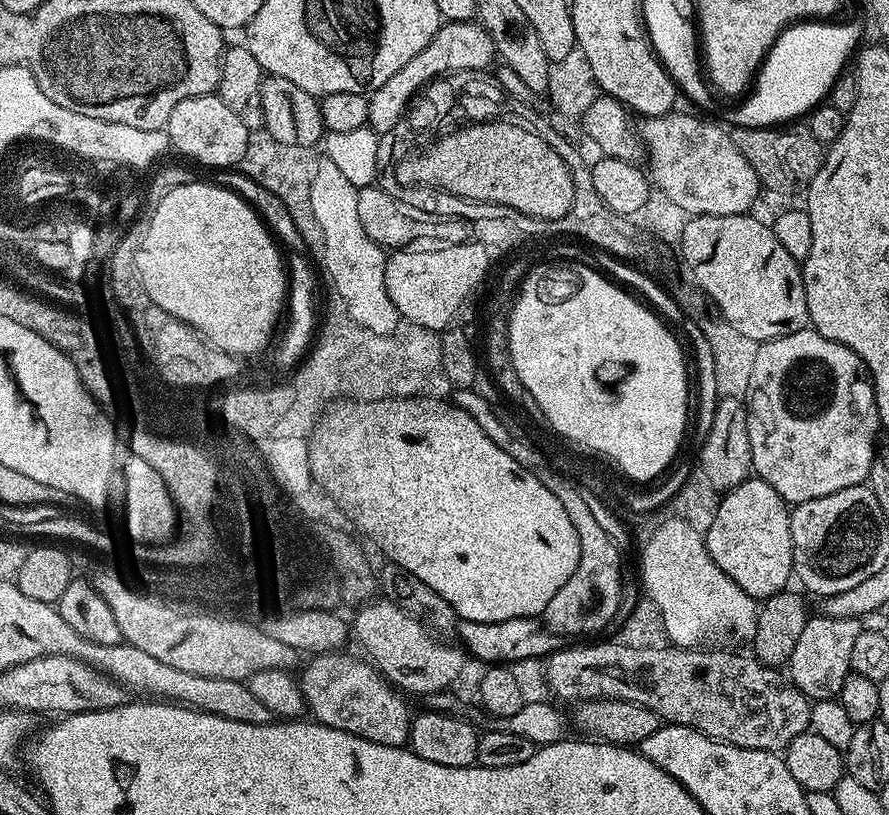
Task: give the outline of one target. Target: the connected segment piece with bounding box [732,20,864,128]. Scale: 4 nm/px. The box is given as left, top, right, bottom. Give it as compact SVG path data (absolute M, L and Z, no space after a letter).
M811 20L792 25L781 32L778 39L772 44L768 55L765 56L765 61L755 77L751 96L732 114L735 127L765 128L789 123L793 121L790 120L792 118L800 115L803 117L806 113L809 113L829 95L833 82L836 81L847 65L845 62L849 54L851 53L850 58L862 42L860 40L864 28L858 22L848 22L845 25L828 23L832 22Z

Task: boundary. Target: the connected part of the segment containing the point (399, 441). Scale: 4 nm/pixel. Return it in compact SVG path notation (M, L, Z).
M448 399L445 404L436 404L436 400L392 400L392 404L344 404L344 408L336 408L336 412L328 412L328 416L324 416L324 424L320 424L320 428L316 428L316 440L312 440L312 468L316 468L314 478L317 485L332 492L332 496L336 496L336 500L340 500L340 504L344 504L344 508L348 508L348 512L352 512L352 516L364 516L364 524L372 524L372 534L376 535L379 540L388 540L388 548L396 548L396 556L404 556L404 565L412 564L412 572L424 575L425 582L431 584L432 588L440 592L440 596L456 609L457 617L471 618L474 622L506 622L510 618L522 618L523 616L539 617L546 610L550 598L554 598L554 594L558 594L558 590L562 590L562 586L566 586L570 574L574 574L574 570L578 566L580 557L578 530L574 530L574 522L570 522L570 514L566 514L562 502L558 502L558 498L554 498L554 494L550 494L550 490L546 490L546 486L533 469L514 462L514 458L510 458L510 454L506 454L506 450L502 450L502 446L490 442L490 438L486 438L482 426L478 426L478 422L474 422L474 418L470 418L470 414L466 414L466 410L462 410L451 399Z

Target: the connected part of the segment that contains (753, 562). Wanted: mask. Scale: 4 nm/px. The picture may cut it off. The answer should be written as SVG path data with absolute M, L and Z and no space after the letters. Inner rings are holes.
M749 478L736 488L729 488L720 496L720 505L714 522L706 533L706 543L710 558L724 571L746 594L753 598L767 598L789 587L788 579L793 579L792 539L790 538L790 508L784 499L765 480Z

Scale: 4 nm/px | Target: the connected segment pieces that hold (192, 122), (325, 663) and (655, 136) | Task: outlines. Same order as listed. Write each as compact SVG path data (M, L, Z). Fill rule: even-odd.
M219 95L195 96L177 104L174 108L166 131L169 141L188 157L206 165L226 170L244 159L249 144L250 130L230 106L226 106Z
M348 650L321 652L298 672L301 692L307 711L321 724L346 730L358 738L378 742L382 746L405 747L409 743L413 713L408 713L405 697L388 680L379 668L367 659L359 660Z
M673 110L665 116L645 116L639 121L638 131L647 152L646 164L650 169L651 181L660 186L658 188L663 197L675 202L689 217L722 214L742 216L751 213L755 199L761 194L762 185L758 174L754 174L754 166L750 166L750 162L742 158L742 150L734 146L732 132L680 111Z

